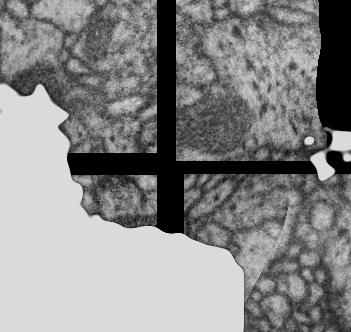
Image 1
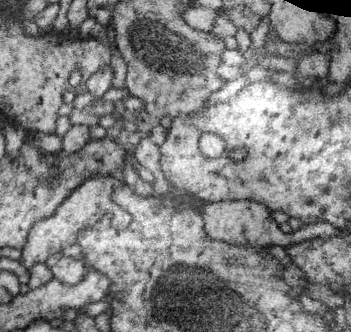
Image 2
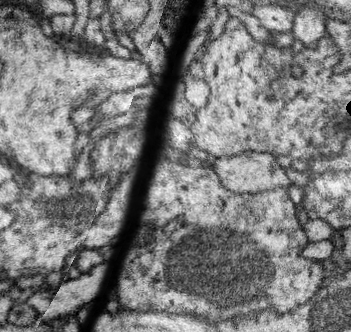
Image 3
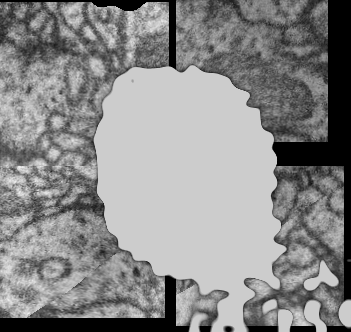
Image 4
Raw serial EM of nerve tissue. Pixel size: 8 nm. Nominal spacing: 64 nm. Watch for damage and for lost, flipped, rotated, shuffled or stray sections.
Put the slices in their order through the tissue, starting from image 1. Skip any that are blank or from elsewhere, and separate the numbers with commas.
1, 4, 2, 3

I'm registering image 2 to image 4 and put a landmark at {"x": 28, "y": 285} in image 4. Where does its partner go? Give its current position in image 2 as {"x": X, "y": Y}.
{"x": 217, "y": 169}

